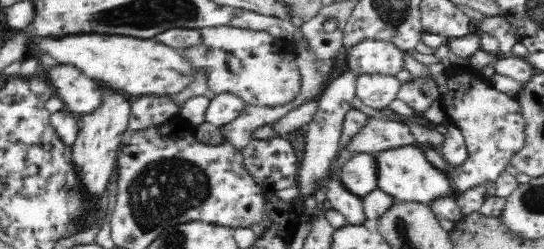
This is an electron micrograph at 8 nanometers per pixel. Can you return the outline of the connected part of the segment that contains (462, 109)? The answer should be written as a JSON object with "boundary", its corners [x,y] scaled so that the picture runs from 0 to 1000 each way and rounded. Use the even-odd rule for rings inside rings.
{"boundary":[[[858,269],[822,281],[824,365],[809,382],[814,446],[827,498],[847,522],[860,594],[860,639],[825,687],[825,719],[838,775],[912,727],[938,659],[938,631],[956,606],[963,582],[963,474],[956,454],[956,418],[941,386],[921,373],[895,329],[895,297]]]}

